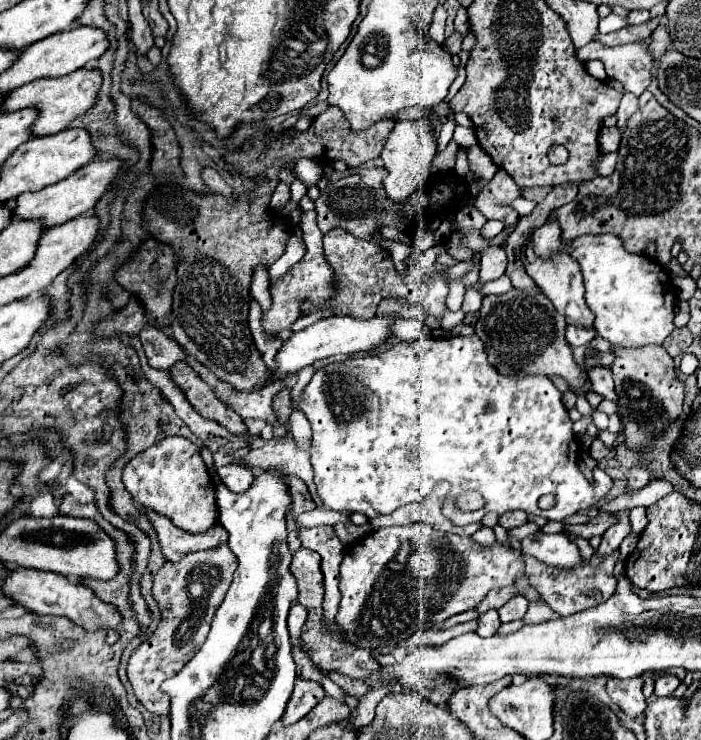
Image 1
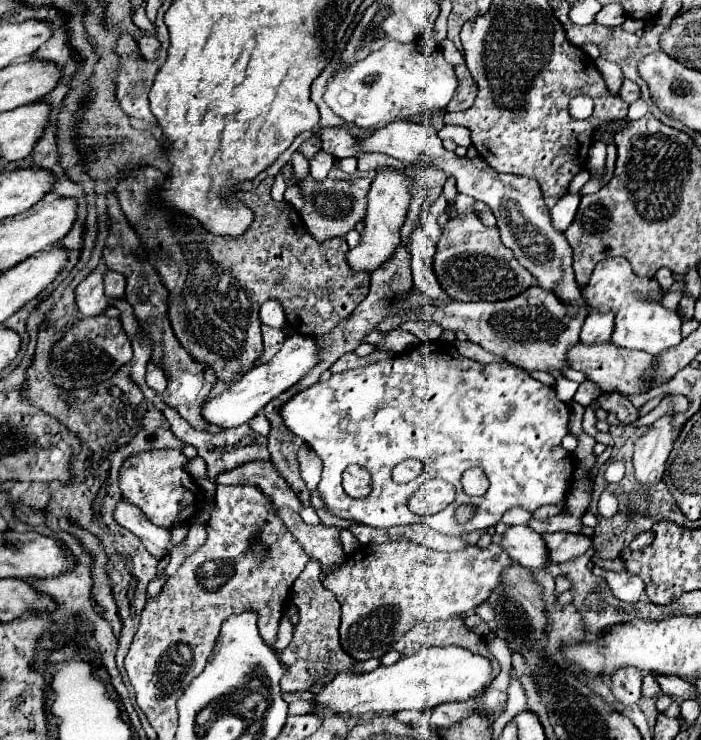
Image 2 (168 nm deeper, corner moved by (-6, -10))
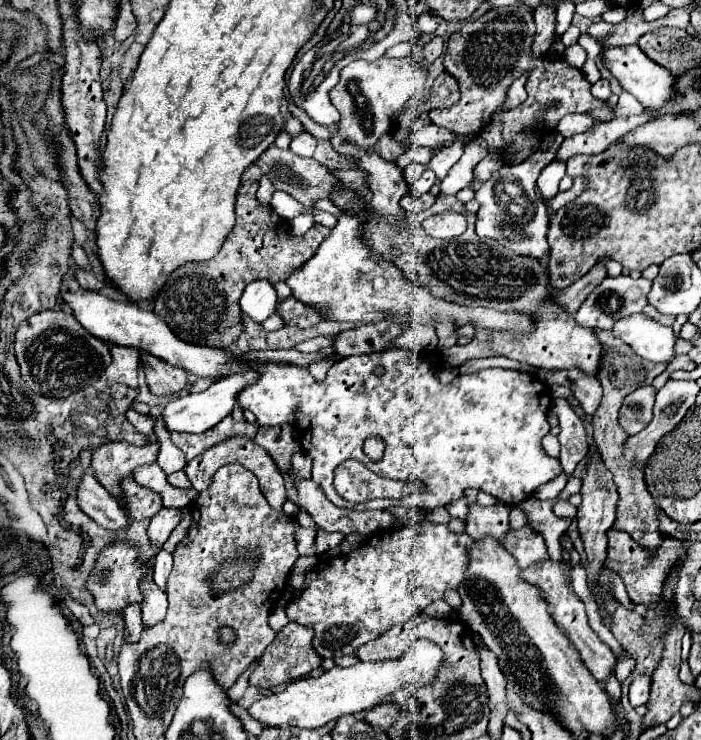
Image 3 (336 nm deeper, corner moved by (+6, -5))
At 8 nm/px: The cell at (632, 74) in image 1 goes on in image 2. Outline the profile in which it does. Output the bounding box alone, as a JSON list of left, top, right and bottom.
[618,80,640,104]

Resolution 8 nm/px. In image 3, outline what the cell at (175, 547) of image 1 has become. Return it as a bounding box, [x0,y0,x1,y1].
[78,473,130,529]

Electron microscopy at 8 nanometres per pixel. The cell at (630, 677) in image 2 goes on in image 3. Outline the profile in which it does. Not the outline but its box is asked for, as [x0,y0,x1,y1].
[522,561,618,683]

